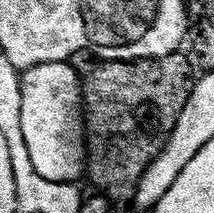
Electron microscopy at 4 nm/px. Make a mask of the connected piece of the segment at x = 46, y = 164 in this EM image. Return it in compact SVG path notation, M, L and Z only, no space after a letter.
M71 63L43 64L27 69L20 81L22 94L21 128L26 147L34 162L34 170L46 181L62 184L76 184L79 176L86 172L86 133L84 131L84 94L82 76L72 69Z

